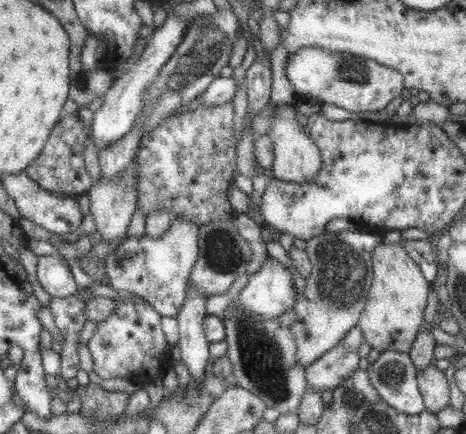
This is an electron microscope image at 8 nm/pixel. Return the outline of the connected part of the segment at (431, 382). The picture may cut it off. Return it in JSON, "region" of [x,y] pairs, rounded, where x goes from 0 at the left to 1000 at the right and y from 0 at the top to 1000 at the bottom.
{"region":[[[916,846],[895,857],[893,878],[912,945],[936,954],[964,935],[964,878],[951,857]]]}

